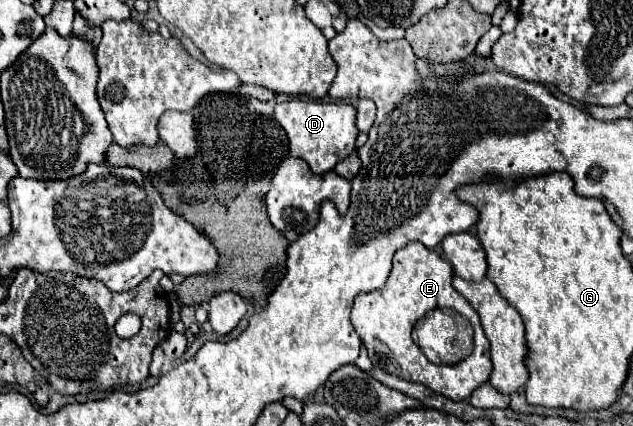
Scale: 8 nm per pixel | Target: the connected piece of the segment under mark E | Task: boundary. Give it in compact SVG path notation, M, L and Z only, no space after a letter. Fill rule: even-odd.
M415 241L407 243L393 257L393 269L385 287L373 293L359 295L355 299L355 305L351 311L351 325L353 329L357 329L357 335L367 347L369 359L373 361L375 369L383 369L405 381L421 383L429 387L433 393L439 393L447 399L467 401L479 385L489 381L489 375L491 375L489 341L481 329L477 313L467 305L465 297L461 297L453 289L451 279L453 279L453 267L447 261L443 261L437 253L433 253L421 243L415 243ZM435 309L453 309L461 313L471 323L471 327L475 327L473 353L455 365L431 363L421 353L419 345L411 339L411 327L415 327L419 319L423 319L429 311L435 311Z

